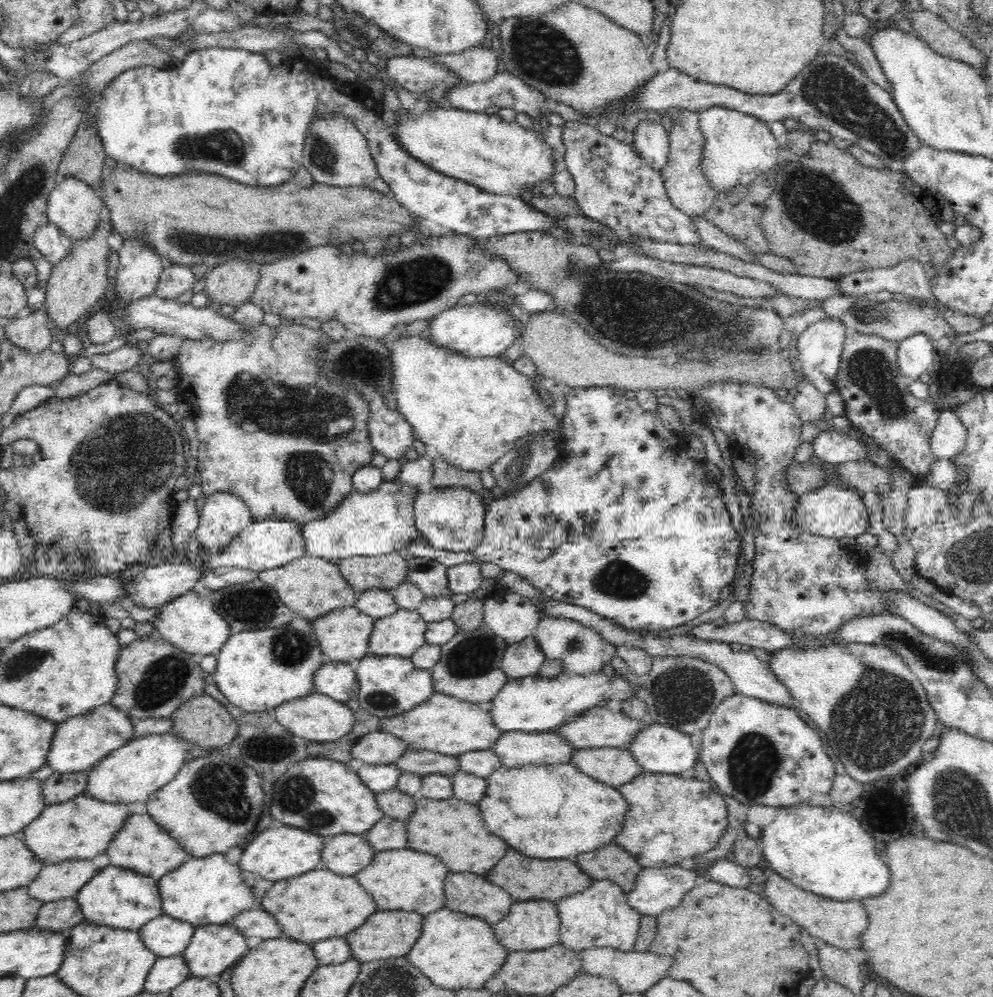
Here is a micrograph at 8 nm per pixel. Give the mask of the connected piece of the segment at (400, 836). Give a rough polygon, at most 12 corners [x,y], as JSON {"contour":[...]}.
{"contour":[[390,815],[364,835],[378,851],[409,848],[407,823]]}

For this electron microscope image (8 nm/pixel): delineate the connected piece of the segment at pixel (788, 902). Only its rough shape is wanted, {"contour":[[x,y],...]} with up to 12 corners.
{"contour":[[778,874],[764,897],[810,935],[863,948],[863,902],[825,899]]}

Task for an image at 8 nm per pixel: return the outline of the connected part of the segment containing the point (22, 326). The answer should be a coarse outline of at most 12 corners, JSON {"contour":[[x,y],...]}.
{"contour":[[45,312],[6,322],[6,339],[28,355],[50,349]]}

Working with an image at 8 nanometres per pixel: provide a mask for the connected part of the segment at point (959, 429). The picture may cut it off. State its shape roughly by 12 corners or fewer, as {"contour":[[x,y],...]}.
{"contour":[[941,411],[931,448],[940,459],[966,450],[968,429],[955,412]]}

